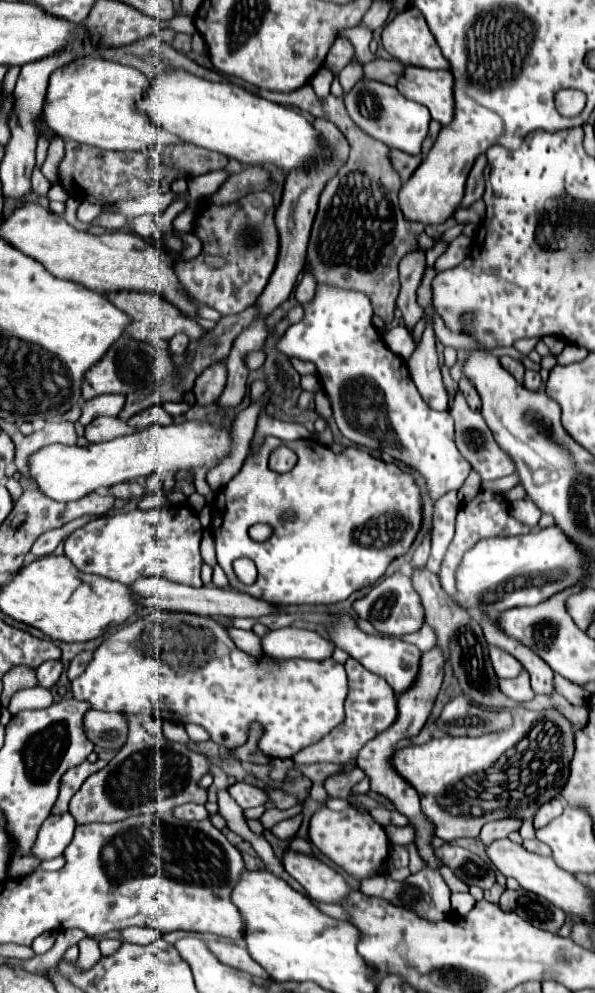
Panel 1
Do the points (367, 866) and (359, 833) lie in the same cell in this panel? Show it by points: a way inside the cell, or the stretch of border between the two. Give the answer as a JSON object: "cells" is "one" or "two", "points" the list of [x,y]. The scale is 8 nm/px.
{"cells":"one","points":[[348,864]]}

